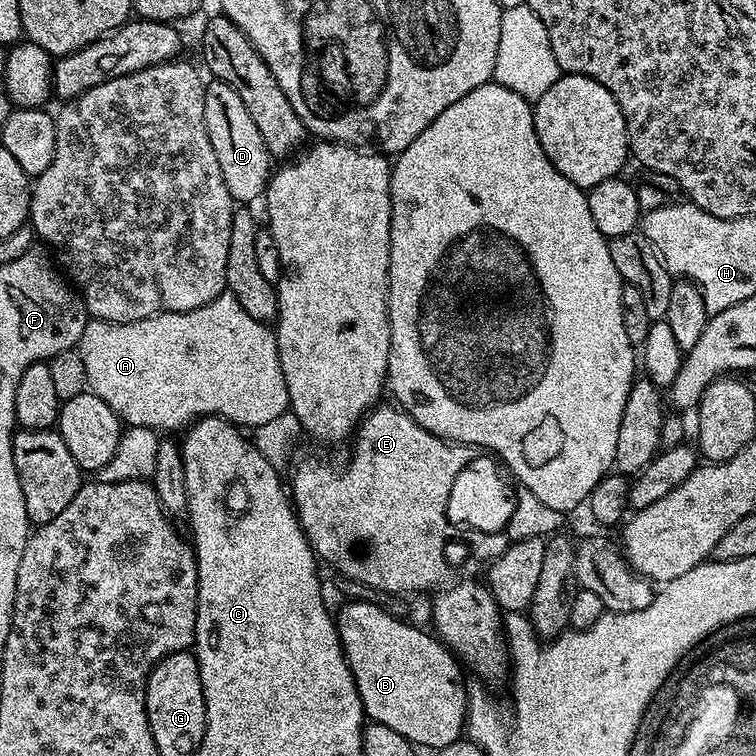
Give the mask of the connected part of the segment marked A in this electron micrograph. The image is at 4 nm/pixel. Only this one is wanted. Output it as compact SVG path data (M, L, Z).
M227 290L221 292L220 296L211 300L210 303L203 304L201 308L195 308L189 312L160 312L156 316L147 316L145 320L135 320L129 324L110 324L106 320L89 319L80 339L78 351L88 379L87 387L98 398L102 398L102 402L106 402L106 406L110 406L110 410L114 410L125 425L133 428L163 430L163 428L174 427L179 420L189 419L188 421L191 421L201 416L223 416L225 420L231 420L241 429L253 430L262 426L263 423L273 421L290 408L275 331L265 321L255 320L246 310L242 310L242 302L238 302L238 298L234 298Z

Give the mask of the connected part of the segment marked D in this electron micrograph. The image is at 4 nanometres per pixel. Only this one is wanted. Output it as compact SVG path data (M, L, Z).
M209 83L204 89L204 117L210 146L214 146L218 158L218 170L222 170L222 182L226 182L226 190L230 190L233 201L240 206L251 205L251 200L259 201L268 190L274 160L269 156L266 142L262 142L262 134L258 134L258 126L254 126L254 118L250 118L242 98L238 98L230 86Z

